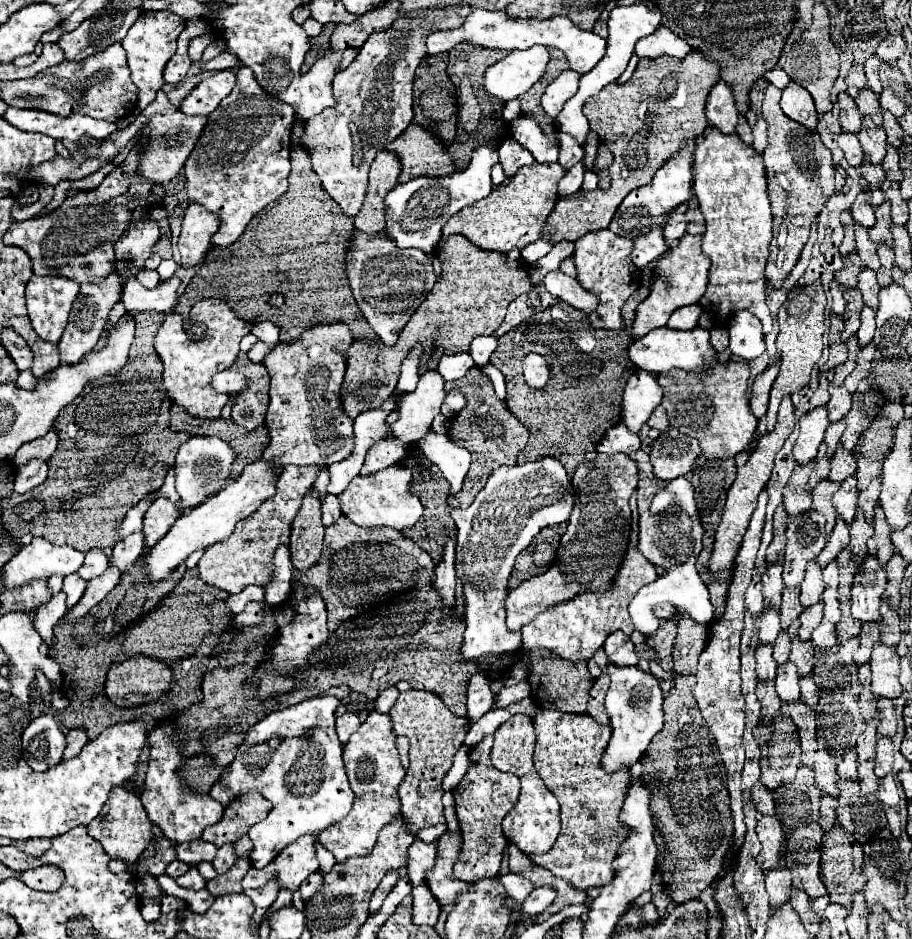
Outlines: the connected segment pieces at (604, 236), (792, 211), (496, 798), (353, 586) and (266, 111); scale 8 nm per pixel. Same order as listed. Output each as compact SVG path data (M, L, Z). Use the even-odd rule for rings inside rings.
M610 228L584 234L576 242L576 250L574 250L572 258L578 268L578 282L600 298L598 310L594 310L590 314L590 324L594 328L606 328L606 330L622 328L620 308L640 286L640 274L630 260L630 252L632 252L632 240L626 240L626 238L610 232Z
M770 84L762 102L762 116L768 122L768 146L762 156L766 164L768 194L774 214L774 236L766 264L766 280L772 288L782 288L782 282L796 266L800 252L808 242L812 222L822 212L826 200L834 194L834 164L830 150L822 144L814 130L806 130L802 124L784 116L780 110L780 94L782 90Z
M486 736L484 740L480 740L476 746L470 748L470 754L468 754L470 766L464 778L460 780L460 784L452 790L454 802L456 802L456 814L460 822L460 832L464 838L458 860L454 862L454 874L462 882L478 882L484 878L498 876L502 854L508 844L500 822L514 808L516 798L520 794L520 780L492 766L490 762L492 742L494 742L494 736Z
M340 516L326 528L324 548L318 564L306 572L294 570L292 596L302 598L306 588L318 590L326 604L328 630L334 630L348 618L372 608L378 600L386 600L386 590L402 592L412 584L432 582L434 568L434 560L418 544L402 536L402 532L394 528L358 528L346 520L346 516ZM392 570L400 572L396 580L386 574Z
M242 66L236 76L238 76L238 82L236 82L232 94L226 96L226 98L220 102L220 106L208 116L208 122L206 122L206 126L204 126L204 130L202 130L202 134L200 134L200 138L198 138L198 142L196 142L196 146L194 146L194 150L192 150L192 154L188 156L188 160L186 160L186 164L184 164L184 176L186 176L186 184L188 184L186 190L188 190L190 200L198 200L198 202L200 202L202 206L206 206L210 212L216 212L216 214L220 216L220 220L222 220L220 230L212 236L212 244L218 246L218 248L228 248L230 244L234 244L234 240L238 240L238 236L244 232L246 224L248 224L262 208L266 208L270 202L274 202L276 198L280 198L280 196L288 190L288 174L290 174L290 130L292 130L292 124L294 124L294 108L290 108L290 104L286 104L286 102L282 102L282 100L278 100L278 98L270 100L270 96L266 94L266 90L256 82L256 78L254 78L254 74L252 74L250 68Z

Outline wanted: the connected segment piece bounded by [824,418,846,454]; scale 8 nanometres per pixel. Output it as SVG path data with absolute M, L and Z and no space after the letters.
M844 418L838 420L838 422L832 422L832 424L828 426L824 442L828 444L828 452L830 452L830 454L834 454L834 450L838 448L838 444L840 444L840 436L842 436L844 428L846 428L846 420L844 420Z

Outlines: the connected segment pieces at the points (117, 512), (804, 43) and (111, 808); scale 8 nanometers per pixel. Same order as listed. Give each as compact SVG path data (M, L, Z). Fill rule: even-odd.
M130 312L128 316L136 322L136 336L128 354L128 362L116 374L106 374L88 382L84 392L70 402L70 406L62 408L58 414L54 428L58 430L60 444L52 454L48 466L50 474L46 482L30 492L18 496L12 494L4 504L4 528L12 532L12 536L42 536L48 542L62 546L74 546L76 550L88 552L92 548L100 548L108 558L112 556L112 548L118 542L118 526L126 512L136 506L146 494L160 488L168 470L174 466L174 456L182 442L188 440L186 432L170 430L170 406L172 402L166 396L166 388L162 388L162 362L156 356L154 336L162 326L166 314L160 312ZM18 512L32 512L32 518L26 522L24 518L16 518Z
M816 2L814 4L814 18L812 24L802 32L802 36L792 44L792 50L788 52L786 60L784 60L784 72L798 82L800 86L804 86L816 104L818 114L824 114L832 108L830 102L830 88L834 84L834 80L838 78L838 48L832 44L830 40L830 18L828 18L828 8L824 2Z
M114 788L98 820L88 824L88 834L96 838L112 858L118 858L124 862L136 862L140 858L140 808L142 808L142 802L138 798L132 798L132 792Z

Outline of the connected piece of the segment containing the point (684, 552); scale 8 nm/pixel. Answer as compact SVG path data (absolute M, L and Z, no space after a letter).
M638 450L632 454L632 458L636 460L638 468L640 468L640 482L638 482L638 512L640 512L640 534L638 534L638 550L642 552L642 556L646 560L650 560L650 564L654 564L656 568L672 568L674 564L682 564L682 560L686 556L694 554L694 542L692 542L692 520L690 516L686 516L682 512L682 508L678 508L678 504L672 504L670 508L666 508L666 512L660 514L652 514L650 512L650 500L654 498L654 492L658 492L658 488L664 488L666 482L658 480L652 472L652 464L650 464L650 456L644 450Z

